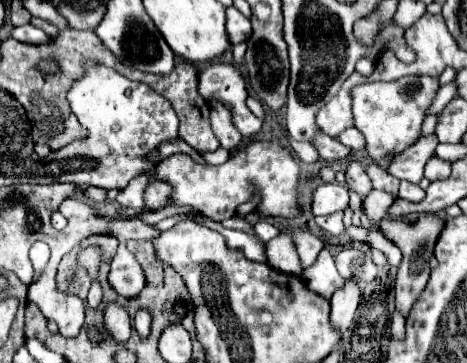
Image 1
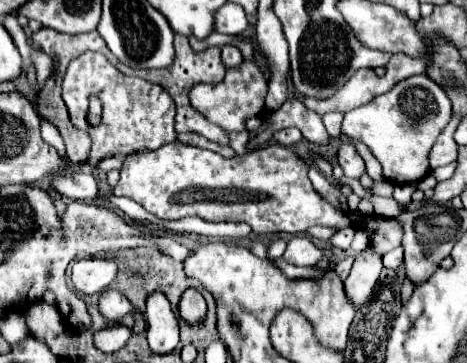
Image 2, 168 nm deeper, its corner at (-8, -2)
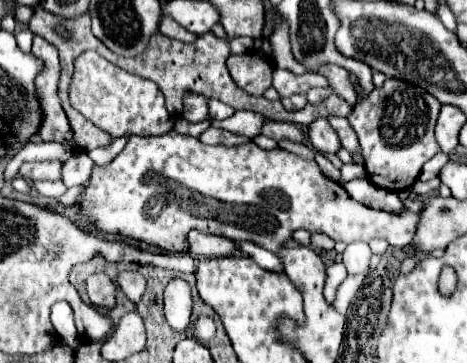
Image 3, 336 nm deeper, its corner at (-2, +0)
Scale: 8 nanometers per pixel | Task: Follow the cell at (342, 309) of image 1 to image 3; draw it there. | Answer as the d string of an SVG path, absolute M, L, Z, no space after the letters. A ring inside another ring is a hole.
M366 242L348 244L344 250L344 266L346 266L348 274L364 274L368 270L370 256L372 256L372 252Z

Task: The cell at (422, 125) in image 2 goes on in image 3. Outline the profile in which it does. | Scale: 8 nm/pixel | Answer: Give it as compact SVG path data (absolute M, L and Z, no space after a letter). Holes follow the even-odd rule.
M388 78L382 88L374 88L366 100L354 106L354 112L348 116L348 120L358 134L364 168L372 184L400 192L408 190L416 182L422 166L440 152L434 136L438 112L440 102L434 96L422 92L422 88L414 88L414 84L394 78Z

